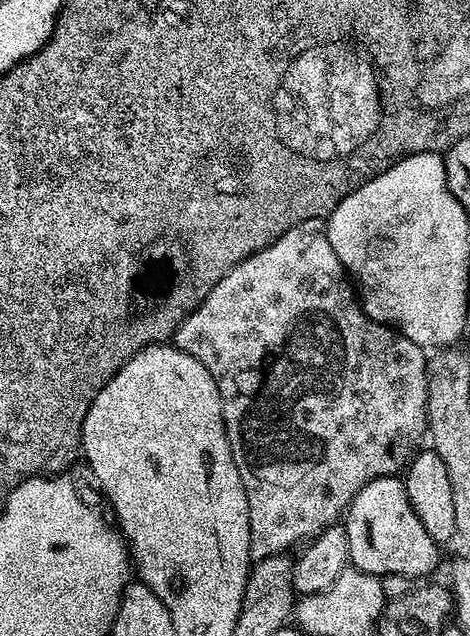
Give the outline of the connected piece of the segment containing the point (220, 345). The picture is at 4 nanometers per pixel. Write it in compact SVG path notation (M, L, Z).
M310 219L293 225L281 238L273 241L273 245L253 253L229 273L225 273L225 277L213 285L205 301L201 301L191 314L184 317L183 324L175 330L173 343L185 353L197 357L197 361L201 361L201 365L205 365L205 369L209 369L217 381L223 402L223 420L229 449L237 465L237 473L241 473L241 485L245 485L245 497L249 501L251 557L255 561L291 549L287 547L298 548L322 534L326 527L332 526L338 520L335 518L338 515L340 518L346 512L356 493L369 480L398 472L398 453L391 447L382 447L379 442L391 443L398 435L422 428L427 422L429 359L428 356L423 356L426 355L424 348L409 341L409 337L405 337L402 331L373 321L364 313L358 298L353 294L352 280L343 270L343 263L337 253L333 253L333 245L329 245L327 228L321 219Z

